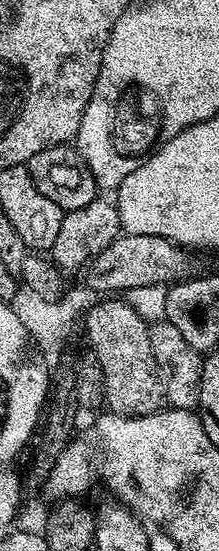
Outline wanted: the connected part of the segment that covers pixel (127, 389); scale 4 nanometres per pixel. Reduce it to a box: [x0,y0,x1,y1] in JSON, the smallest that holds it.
[84,296,166,417]

